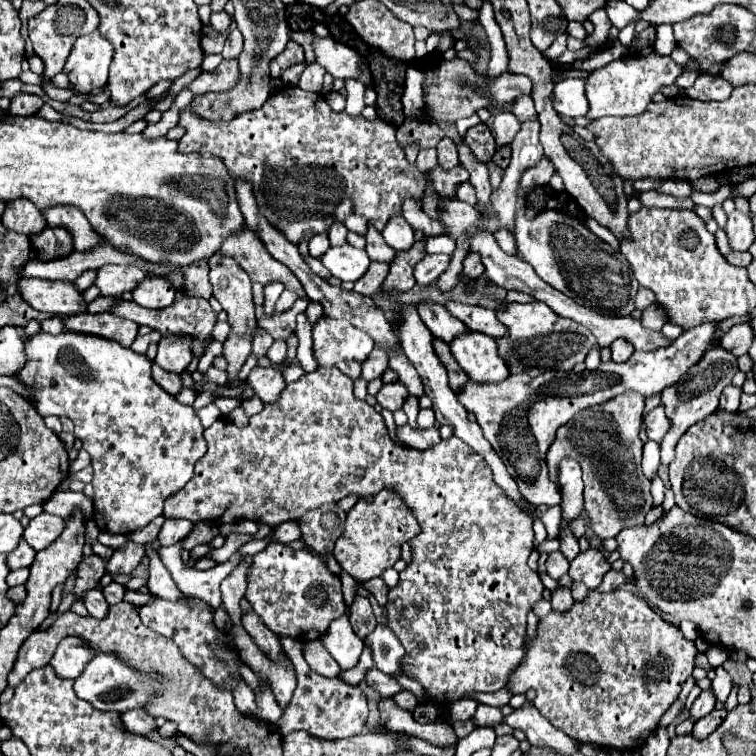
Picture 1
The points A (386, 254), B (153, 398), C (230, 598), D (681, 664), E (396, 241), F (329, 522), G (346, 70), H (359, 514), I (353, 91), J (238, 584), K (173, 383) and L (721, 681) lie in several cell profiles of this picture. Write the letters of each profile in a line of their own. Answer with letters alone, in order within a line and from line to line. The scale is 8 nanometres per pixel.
A
B
C J
D
E
F
G
H
I
K
L

